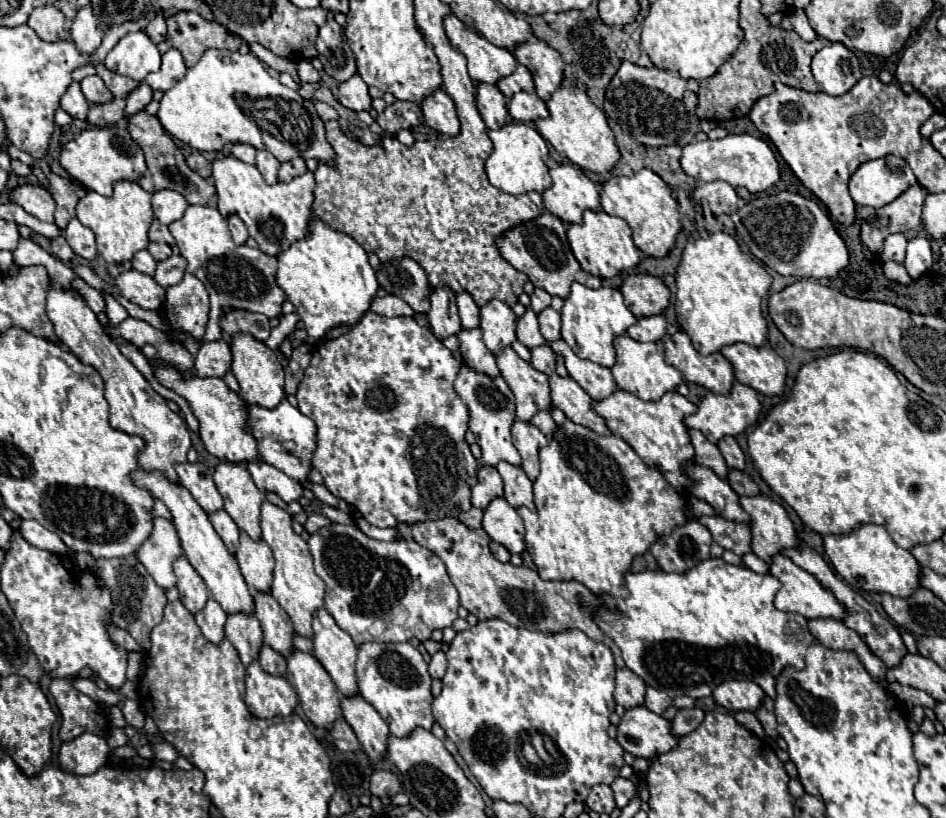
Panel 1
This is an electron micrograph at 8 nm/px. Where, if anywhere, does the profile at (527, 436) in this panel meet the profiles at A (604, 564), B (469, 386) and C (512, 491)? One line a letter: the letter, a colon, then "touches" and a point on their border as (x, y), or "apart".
A: touches (539, 460)
B: touches (514, 443)
C: touches (526, 474)

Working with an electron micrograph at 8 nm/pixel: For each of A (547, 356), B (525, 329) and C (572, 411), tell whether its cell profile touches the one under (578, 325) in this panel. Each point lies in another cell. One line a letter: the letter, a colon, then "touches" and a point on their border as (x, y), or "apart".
A: apart
B: apart
C: apart

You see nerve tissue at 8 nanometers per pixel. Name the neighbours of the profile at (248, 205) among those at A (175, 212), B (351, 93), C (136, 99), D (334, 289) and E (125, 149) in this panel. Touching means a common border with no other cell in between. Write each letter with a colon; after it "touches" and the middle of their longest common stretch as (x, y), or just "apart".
A: apart
B: apart
C: apart
D: touches (299, 238)
E: apart

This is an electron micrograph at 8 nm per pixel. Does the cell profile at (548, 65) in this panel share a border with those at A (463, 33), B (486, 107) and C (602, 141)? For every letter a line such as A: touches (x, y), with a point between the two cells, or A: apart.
A: touches (514, 57)
B: apart
C: touches (555, 90)

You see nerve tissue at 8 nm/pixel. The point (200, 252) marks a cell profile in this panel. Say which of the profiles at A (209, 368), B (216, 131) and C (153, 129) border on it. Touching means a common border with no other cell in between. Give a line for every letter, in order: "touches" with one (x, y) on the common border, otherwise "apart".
A: touches (206, 342)
B: apart
C: touches (199, 204)

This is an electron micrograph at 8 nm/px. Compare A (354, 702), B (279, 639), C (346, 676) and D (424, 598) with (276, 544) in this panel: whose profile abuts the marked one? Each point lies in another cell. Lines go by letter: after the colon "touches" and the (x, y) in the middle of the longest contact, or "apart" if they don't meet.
A: apart
B: touches (283, 609)
C: touches (311, 620)
D: touches (316, 573)

